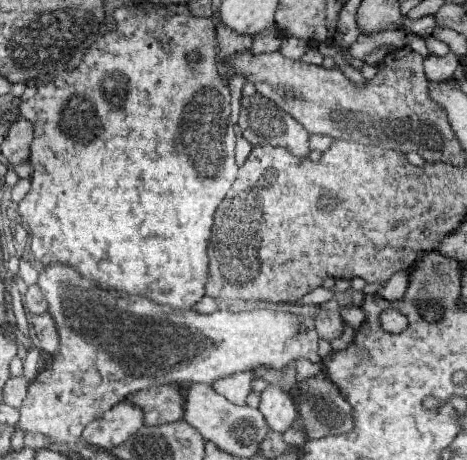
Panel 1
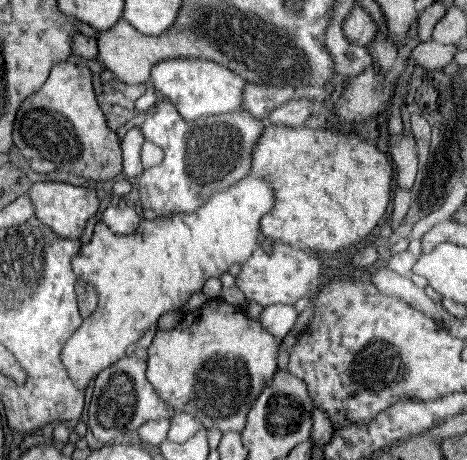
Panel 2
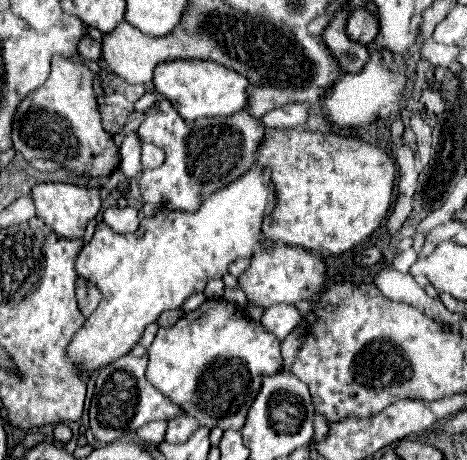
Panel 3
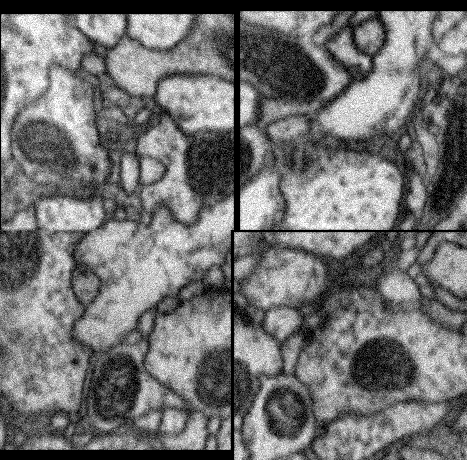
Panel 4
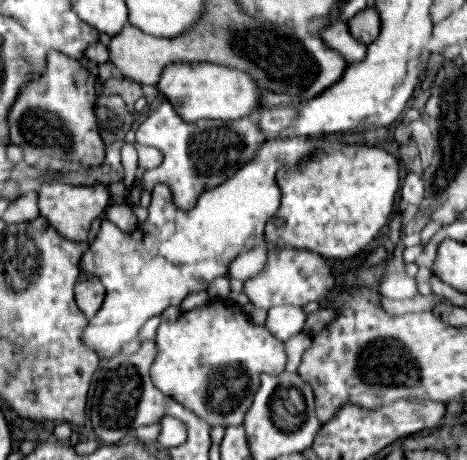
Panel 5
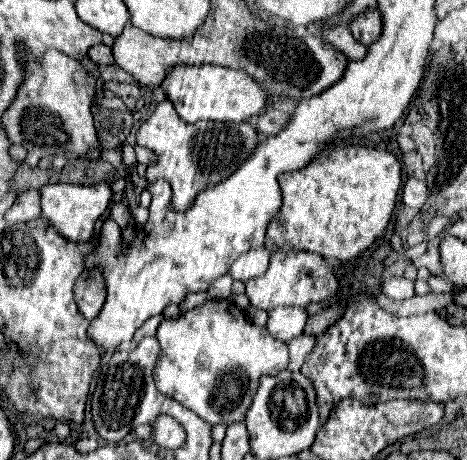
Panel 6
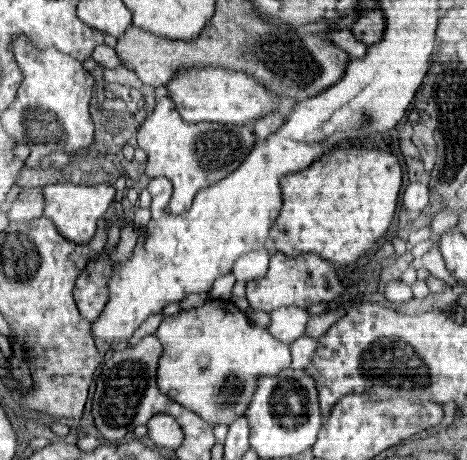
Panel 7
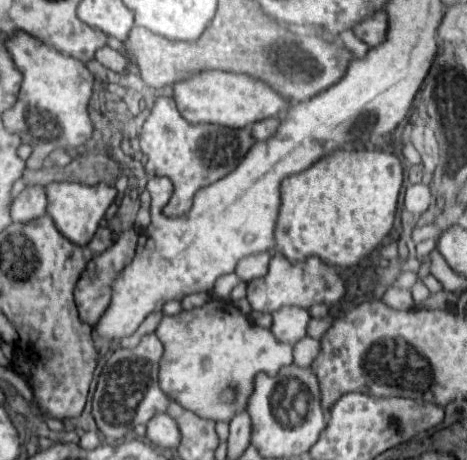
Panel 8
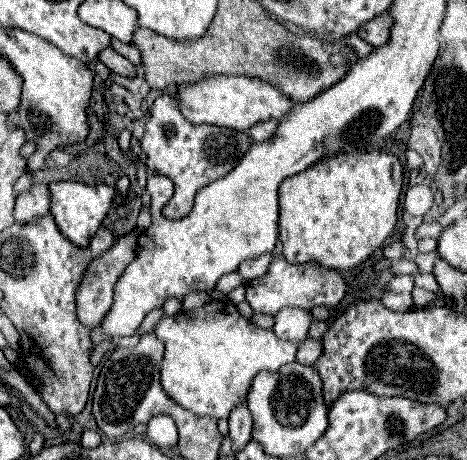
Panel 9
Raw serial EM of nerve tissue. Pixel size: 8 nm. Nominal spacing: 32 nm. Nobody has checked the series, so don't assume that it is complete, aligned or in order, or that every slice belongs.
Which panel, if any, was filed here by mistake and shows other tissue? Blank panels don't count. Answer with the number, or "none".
1

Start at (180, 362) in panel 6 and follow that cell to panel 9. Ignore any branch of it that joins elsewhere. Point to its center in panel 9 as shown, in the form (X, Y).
(212, 356)

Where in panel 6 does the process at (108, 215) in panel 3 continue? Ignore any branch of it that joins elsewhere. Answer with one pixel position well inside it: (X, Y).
(120, 214)

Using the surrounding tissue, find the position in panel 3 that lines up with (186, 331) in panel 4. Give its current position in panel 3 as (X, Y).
(189, 341)

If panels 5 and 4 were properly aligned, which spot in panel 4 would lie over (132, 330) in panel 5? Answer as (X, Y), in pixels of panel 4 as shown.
(129, 320)

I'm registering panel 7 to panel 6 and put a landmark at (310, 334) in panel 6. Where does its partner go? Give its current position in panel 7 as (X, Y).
(310, 334)

